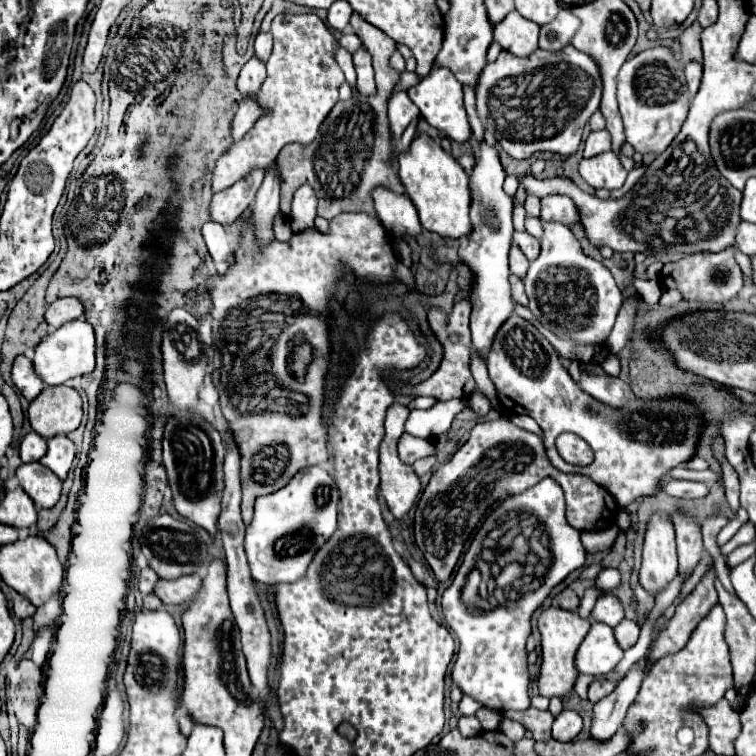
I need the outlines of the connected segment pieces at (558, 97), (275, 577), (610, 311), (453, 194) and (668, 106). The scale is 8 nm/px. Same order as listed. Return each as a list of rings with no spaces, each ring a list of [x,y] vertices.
[[[565,47],[561,53],[549,53],[537,49],[529,57],[515,57],[509,51],[501,51],[495,63],[487,63],[475,83],[475,107],[485,127],[487,139],[499,143],[511,157],[529,159],[533,153],[559,153],[573,155],[579,149],[581,133],[587,119],[599,109],[601,101],[601,77],[597,65],[585,53]]]
[[[319,465],[301,469],[283,489],[257,499],[253,523],[247,527],[245,551],[253,579],[267,585],[299,581],[315,553],[337,527],[339,489],[335,479]]]
[[[545,225],[541,253],[529,263],[523,279],[529,297],[529,309],[537,321],[561,339],[571,339],[579,345],[605,347],[611,335],[617,311],[623,303],[623,293],[617,287],[611,271],[585,255],[579,241],[565,225]]]
[[[425,133],[417,135],[409,151],[397,155],[397,163],[399,163],[399,179],[405,185],[409,199],[417,207],[421,225],[427,231],[439,233],[441,237],[449,237],[449,239],[459,239],[471,233],[469,175],[449,153],[441,149],[439,143],[435,143]]]
[[[657,45],[625,61],[617,75],[617,99],[625,125],[625,139],[641,155],[661,155],[679,135],[689,111],[689,89],[681,61],[671,47]]]

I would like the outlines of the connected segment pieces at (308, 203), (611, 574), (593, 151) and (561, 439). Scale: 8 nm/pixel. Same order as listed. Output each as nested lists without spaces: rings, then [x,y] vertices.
[[[303,185],[293,197],[291,229],[297,233],[314,227],[315,209],[317,209],[317,199],[313,189],[309,185]]]
[[[603,569],[595,579],[595,589],[599,591],[613,591],[621,583],[621,571],[619,569]]]
[[[591,131],[585,141],[585,157],[593,157],[605,151],[611,151],[609,131]]]
[[[565,433],[565,435],[559,435],[557,437],[557,449],[573,465],[587,465],[589,459],[591,459],[589,445],[581,437],[571,435],[571,433]]]

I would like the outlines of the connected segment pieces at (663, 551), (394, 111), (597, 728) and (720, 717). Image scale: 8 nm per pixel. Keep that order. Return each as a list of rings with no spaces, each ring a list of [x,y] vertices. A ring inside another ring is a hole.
[[[655,513],[647,523],[643,563],[639,571],[639,583],[643,589],[657,597],[677,575],[677,553],[675,553],[675,531],[667,515]]]
[[[405,91],[393,95],[391,101],[389,101],[389,131],[391,131],[391,139],[399,141],[403,131],[407,129],[407,125],[417,117],[419,117],[419,109],[409,101]]]
[[[651,647],[647,649],[645,657],[639,659],[629,669],[629,673],[615,685],[615,691],[607,699],[601,699],[595,705],[595,713],[593,713],[593,721],[591,721],[591,737],[609,739],[621,727],[621,721],[625,719],[625,713],[627,713],[629,705],[633,703],[635,695],[639,693],[639,687],[647,675],[649,653],[651,653]]]
[[[723,699],[715,707],[703,707],[699,713],[705,717],[709,727],[709,737],[727,737],[727,741],[739,737],[741,733],[741,715],[739,711],[731,709],[729,703]]]

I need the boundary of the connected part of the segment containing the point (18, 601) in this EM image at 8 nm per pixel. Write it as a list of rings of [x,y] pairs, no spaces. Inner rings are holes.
[[[15,595],[15,597],[13,597],[13,613],[15,613],[19,619],[31,617],[35,611],[37,611],[37,607],[33,607],[25,597],[21,597],[21,595]]]

